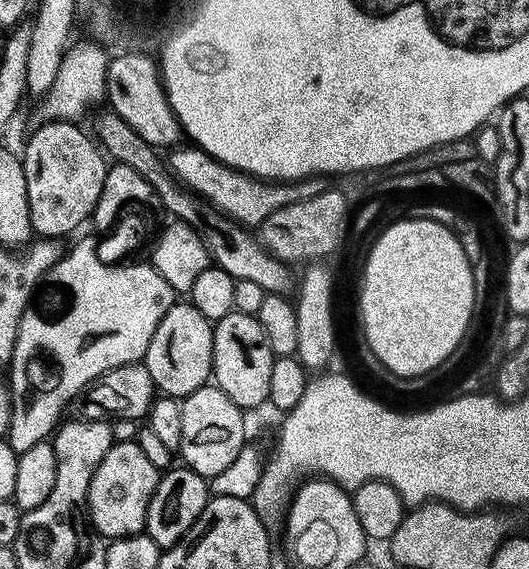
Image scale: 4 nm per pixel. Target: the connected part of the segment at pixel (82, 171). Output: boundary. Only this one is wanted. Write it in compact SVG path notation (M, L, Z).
M74 121L47 123L27 138L27 151L22 151L31 229L40 239L60 240L73 233L86 218L88 221L94 215L101 196L109 162L96 139L81 127Z

